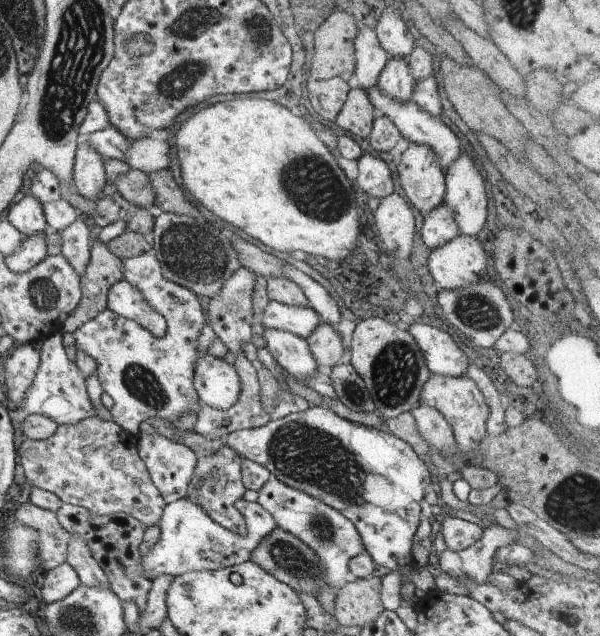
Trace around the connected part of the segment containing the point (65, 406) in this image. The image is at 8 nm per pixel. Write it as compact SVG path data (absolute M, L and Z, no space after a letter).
M56 331L48 338L44 338L41 346L41 361L34 382L26 391L23 402L17 406L22 413L22 418L29 413L38 413L49 417L57 425L76 424L81 420L98 416L91 399L92 393L87 390L85 376L78 365L69 360L66 355L62 343L62 331Z

